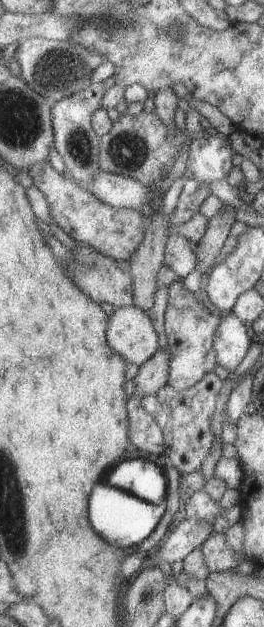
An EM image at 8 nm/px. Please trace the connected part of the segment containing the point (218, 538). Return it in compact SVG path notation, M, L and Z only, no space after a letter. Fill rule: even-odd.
M213 533L201 547L204 553L204 561L208 565L210 572L236 569L246 558L244 551L234 553L228 543L224 533Z

